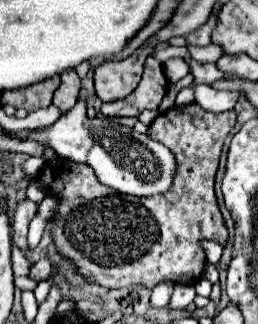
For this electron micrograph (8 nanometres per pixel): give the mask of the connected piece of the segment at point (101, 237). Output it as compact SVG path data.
M198 104L174 106L168 112L160 114L150 124L148 134L158 142L166 144L176 154L176 160L178 160L176 182L172 184L172 190L168 190L168 194L160 194L160 196L136 198L136 196L116 194L114 190L100 184L96 174L92 174L88 166L80 166L62 158L44 164L44 170L40 176L44 190L46 192L52 190L60 194L60 210L58 210L58 216L54 218L54 228L52 228L56 248L62 252L62 256L74 260L78 272L84 278L96 284L102 284L104 288L128 288L128 286L154 288L160 282L194 286L200 280L206 264L206 254L200 242L214 240L226 246L226 240L228 240L228 230L224 226L224 218L214 194L214 178L216 178L224 140L228 132L234 128L234 124L236 124L234 110L214 114L214 112L202 110Z

